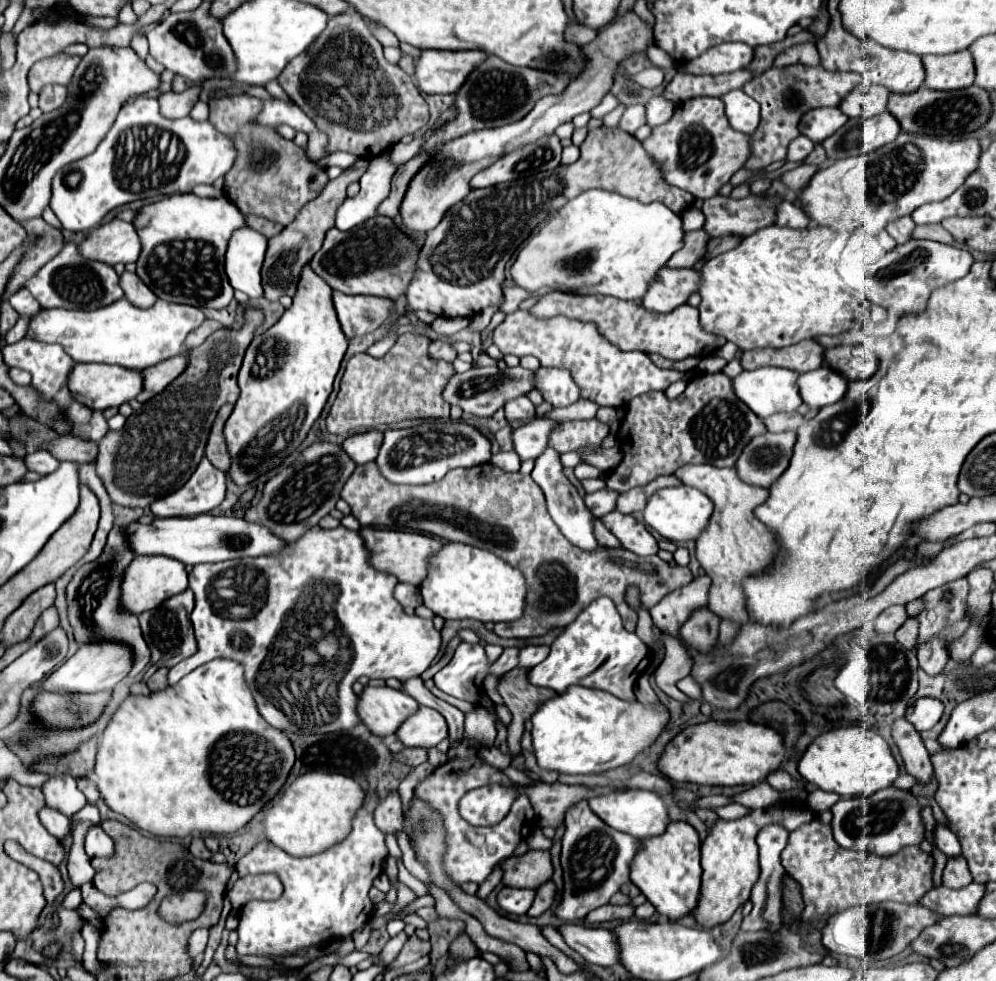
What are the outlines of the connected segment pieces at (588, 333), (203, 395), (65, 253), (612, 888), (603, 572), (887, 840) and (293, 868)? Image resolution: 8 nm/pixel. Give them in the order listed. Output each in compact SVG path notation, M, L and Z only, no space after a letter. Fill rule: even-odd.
M524 310L506 314L502 324L494 328L492 342L500 352L514 354L518 358L530 354L540 360L542 366L568 368L580 386L582 398L588 398L600 406L626 406L634 396L646 394L648 390L666 390L676 380L688 380L690 372L662 370L658 368L648 354L642 352L622 352L602 336L594 324L580 320L570 320L566 316L554 316L548 320L536 320Z
M250 308L246 310L244 328L220 328L218 332L210 334L202 346L190 352L186 372L178 376L174 384L142 404L140 410L132 412L122 430L108 432L100 440L96 472L114 504L146 508L156 498L178 490L192 476L204 456L208 432L220 406L234 404L238 400L240 390L236 384L236 374L262 318L264 316L260 310Z
M64 242L62 250L50 262L46 262L32 278L28 278L26 288L40 302L42 310L48 308L94 310L98 306L108 306L110 302L116 302L124 296L118 284L116 270L104 262L94 262L80 256L78 242Z
M576 804L566 812L566 832L562 836L564 892L554 916L562 922L578 922L590 910L604 906L622 884L630 882L630 864L640 848L640 840L604 824L586 804Z
M370 462L352 472L342 488L342 498L350 504L352 514L362 526L384 526L396 530L408 530L408 526L418 528L416 532L478 546L500 556L514 568L520 568L528 582L526 612L520 620L496 624L494 632L500 638L534 638L544 636L552 628L568 626L592 600L600 596L610 596L614 600L624 628L634 632L636 612L624 600L628 584L636 584L642 592L644 608L652 608L666 594L694 578L688 568L672 568L658 556L648 556L648 560L642 560L624 548L600 548L596 552L580 550L562 536L550 518L546 498L532 476L522 476L520 472L508 474L488 462L472 468L450 470L442 480L422 486L390 484L378 472L376 462ZM618 558L638 564L652 564L656 566L656 572L644 572L618 564Z
M886 788L872 798L840 798L832 806L832 832L834 840L842 848L860 848L858 840L866 844L862 850L876 856L898 854L906 846L920 846L926 840L926 828L922 820L922 804L912 790Z
M364 810L356 812L352 830L344 840L316 856L294 858L268 840L258 842L244 858L240 858L236 872L274 872L280 876L284 892L278 900L250 900L242 906L236 944L238 954L286 956L304 946L326 944L334 938L350 936L372 916L374 906L368 898L368 890L372 888L372 880L380 876L386 856L388 850L384 844L384 834L376 828L372 816Z

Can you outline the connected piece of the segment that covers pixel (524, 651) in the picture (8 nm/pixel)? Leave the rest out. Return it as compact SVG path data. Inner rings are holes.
M526 646L526 648L520 648L520 654L518 654L518 668L534 668L536 664L540 664L546 656L548 656L550 648L548 646Z

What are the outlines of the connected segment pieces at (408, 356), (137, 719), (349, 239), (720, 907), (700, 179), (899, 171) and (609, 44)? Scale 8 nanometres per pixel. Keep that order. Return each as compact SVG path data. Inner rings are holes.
M402 334L382 358L356 354L350 358L342 376L340 392L326 418L330 434L346 434L352 430L372 430L382 424L394 424L416 418L450 420L450 406L442 400L442 388L454 374L452 364L428 356L430 340L422 334Z
M216 658L206 664L202 664L198 670L192 670L188 676L184 676L176 686L168 686L166 690L152 692L150 696L128 696L112 720L108 722L104 734L100 736L98 744L98 754L96 754L96 766L94 766L94 780L100 790L100 796L112 808L114 812L126 816L132 824L138 828L154 834L154 836L188 836L192 832L200 834L232 834L240 830L250 818L268 802L276 796L276 792L282 788L290 768L294 764L294 748L290 740L286 738L284 732L272 728L256 710L256 702L244 682L244 668L228 658Z
M374 216L360 226L342 232L338 228L328 230L328 236L312 258L310 268L326 280L332 290L344 294L372 294L382 298L396 298L404 294L412 272L416 268L418 250L416 246L402 234L398 226L386 216Z
M796 798L778 800L772 806L750 810L746 816L736 820L722 820L718 818L714 826L708 832L708 838L702 842L702 890L700 900L694 910L694 918L704 926L712 928L716 924L726 922L736 908L740 908L752 892L752 886L756 884L760 876L758 866L758 846L756 846L756 834L768 826L768 824L782 824L788 832L800 828L802 824L808 824L810 820L816 820L816 812L810 810L806 802L800 802Z
M690 98L682 104L676 106L672 118L668 122L664 122L662 126L652 128L652 134L642 142L644 150L650 154L650 158L656 160L664 180L672 186L678 186L686 192L690 192L694 198L712 198L718 194L718 190L734 176L734 172L738 172L746 160L750 158L750 136L742 134L738 130L734 130L724 114L724 104L720 98Z
M900 134L894 142L862 156L834 160L826 168L818 168L818 172L810 178L810 182L798 192L796 200L800 202L802 212L810 218L810 226L826 226L834 232L854 234L862 226L870 226L876 234L880 234L890 220L898 220L898 216L910 216L916 208L928 202L946 200L956 188L962 186L966 176L976 170L980 156L980 144L974 138L968 140L944 140L920 134Z
M628 12L622 18L618 18L614 24L610 24L602 34L598 34L596 40L592 40L590 44L584 46L586 54L590 58L586 72L580 74L578 78L574 78L562 94L544 96L542 100L536 102L534 110L518 122L506 124L502 128L474 130L460 138L454 138L450 142L436 146L434 152L430 154L428 162L418 170L418 174L414 174L414 180L410 180L406 196L400 204L400 216L402 216L404 230L410 236L426 236L432 228L436 228L442 222L444 214L456 202L464 200L470 194L472 176L476 176L480 170L494 164L504 154L520 150L542 136L554 134L554 130L560 124L570 122L576 114L590 112L608 94L608 90L612 86L612 76L614 76L616 64L624 58L630 58L634 52L646 50L650 44L652 44L652 28L646 26L634 12Z

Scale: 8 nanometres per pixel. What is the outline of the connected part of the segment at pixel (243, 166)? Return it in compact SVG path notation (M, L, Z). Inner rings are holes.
M224 94L210 98L210 122L224 134L234 138L238 158L234 168L226 174L226 196L238 204L244 214L262 216L270 222L288 226L294 222L302 206L314 200L326 186L328 176L316 168L308 156L290 140L284 140L278 132L258 126L252 120L262 110L262 102L248 94Z

